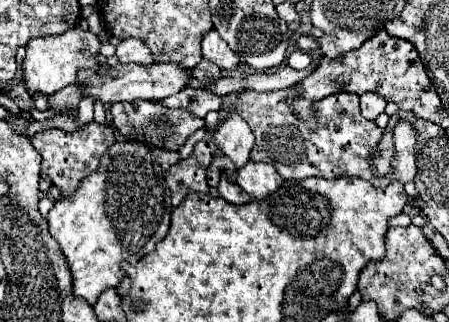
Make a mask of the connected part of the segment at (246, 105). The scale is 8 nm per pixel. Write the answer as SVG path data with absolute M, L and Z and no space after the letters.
M297 85L271 92L257 92L257 90L245 88L237 96L234 108L231 106L229 110L219 110L219 124L205 126L205 130L213 134L229 114L237 110L245 118L245 122L249 122L255 134L255 146L251 150L251 160L273 164L285 180L301 180L309 176L321 176L321 178L359 176L373 186L381 188L397 180L398 174L396 178L391 174L382 178L379 176L373 178L369 160L371 160L371 154L379 148L381 134L375 122L361 118L357 94L339 92L339 94L325 96L319 102L315 102L317 126L313 128L309 128L292 114L292 100L298 94Z

